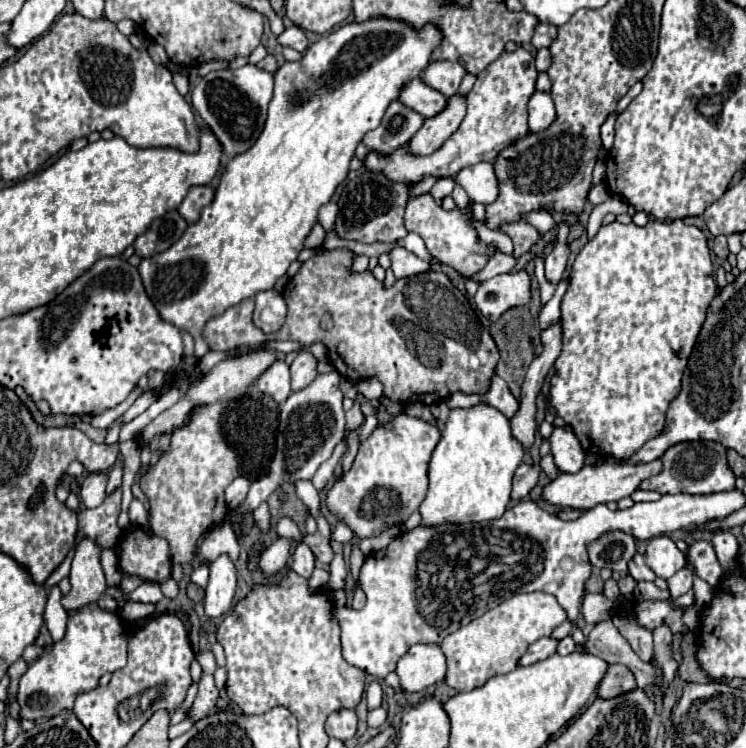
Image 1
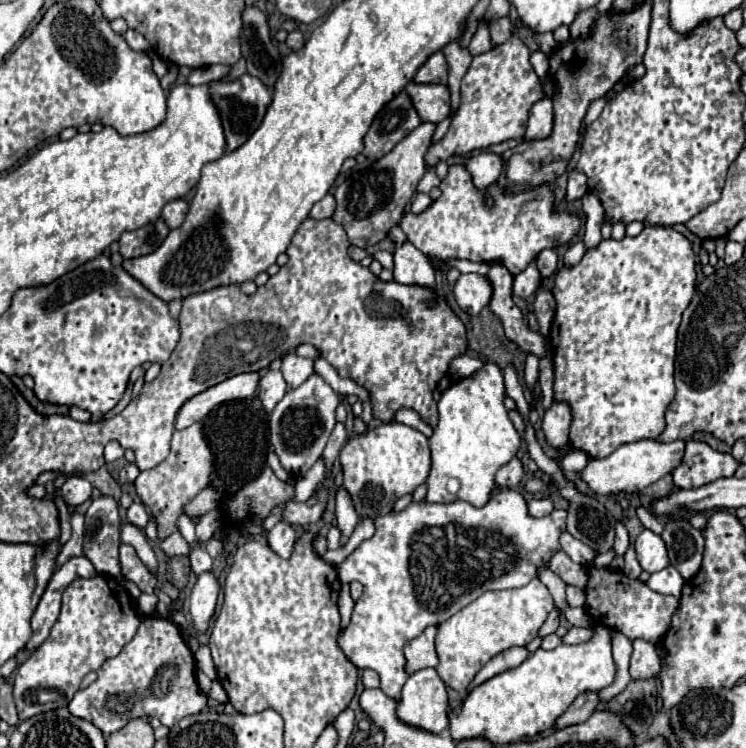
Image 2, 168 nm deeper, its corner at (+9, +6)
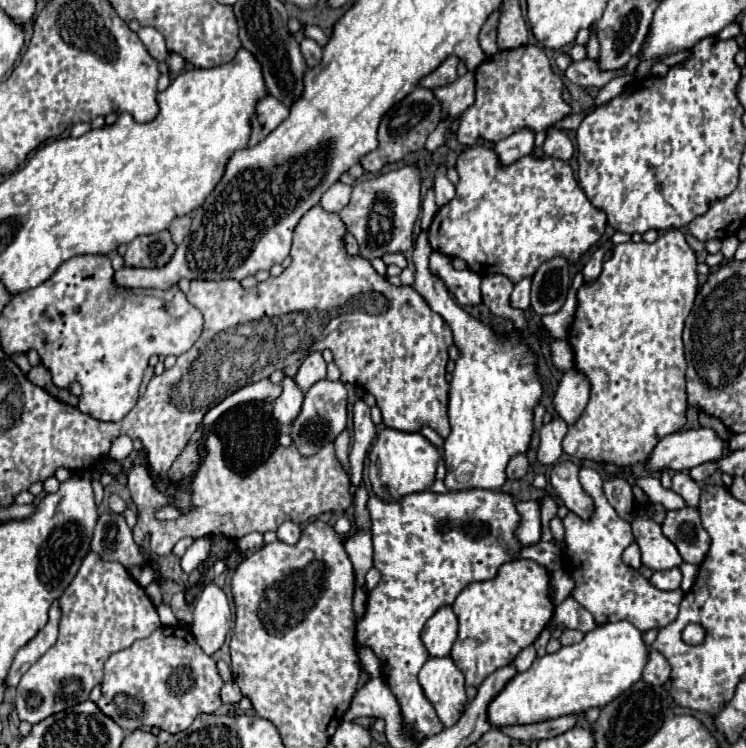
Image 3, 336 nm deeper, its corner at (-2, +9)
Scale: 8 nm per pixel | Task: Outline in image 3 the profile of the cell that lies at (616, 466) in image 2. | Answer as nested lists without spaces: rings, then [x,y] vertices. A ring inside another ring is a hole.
[[[712,428],[682,430],[658,442],[648,460],[648,470],[690,470],[722,456],[726,442]]]

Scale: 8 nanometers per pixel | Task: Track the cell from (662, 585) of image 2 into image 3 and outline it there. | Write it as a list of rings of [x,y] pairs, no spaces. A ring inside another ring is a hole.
[[[670,568],[670,570],[662,570],[662,572],[654,572],[650,582],[658,588],[658,590],[676,590],[680,588],[682,582],[682,574],[678,568]]]

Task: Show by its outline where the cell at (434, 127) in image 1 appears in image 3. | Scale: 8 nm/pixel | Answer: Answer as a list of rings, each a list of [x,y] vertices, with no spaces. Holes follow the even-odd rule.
[[[404,166],[394,172],[386,172],[378,178],[356,182],[352,190],[350,204],[340,210],[340,218],[346,224],[348,232],[354,234],[360,256],[366,260],[382,258],[384,254],[408,252],[414,244],[412,230],[420,214],[420,172],[412,166]]]

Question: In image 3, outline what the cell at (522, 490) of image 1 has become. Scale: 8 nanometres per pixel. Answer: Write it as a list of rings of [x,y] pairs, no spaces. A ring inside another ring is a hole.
[[[516,454],[510,458],[510,462],[506,466],[506,476],[508,476],[508,480],[518,480],[526,474],[526,470],[528,470],[526,454]]]

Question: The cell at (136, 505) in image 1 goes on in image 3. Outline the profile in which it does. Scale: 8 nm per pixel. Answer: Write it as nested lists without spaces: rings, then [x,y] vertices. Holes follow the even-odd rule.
[[[210,434],[204,440],[200,466],[190,480],[192,510],[180,514],[176,520],[166,522],[156,518],[156,512],[162,506],[170,504],[172,498],[156,488],[148,466],[136,464],[128,470],[128,488],[138,510],[136,526],[150,536],[150,552],[158,556],[168,556],[174,544],[184,536],[240,538],[236,542],[240,550],[258,550],[262,546],[262,534],[266,530],[276,530],[286,520],[304,524],[324,512],[344,512],[344,508],[350,508],[354,502],[350,494],[350,478],[346,478],[346,472],[338,464],[332,442],[328,446],[322,446],[320,452],[312,454],[312,458],[304,458],[294,444],[276,446],[268,460],[252,468],[248,474],[240,474],[226,464],[224,448],[216,434]]]

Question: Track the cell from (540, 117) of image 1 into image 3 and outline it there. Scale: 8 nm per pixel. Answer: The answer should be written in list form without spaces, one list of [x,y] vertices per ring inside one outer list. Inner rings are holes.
[[[550,128],[546,142],[544,142],[544,154],[558,158],[558,160],[570,160],[574,154],[574,146],[570,142],[570,138],[558,130],[558,128]]]

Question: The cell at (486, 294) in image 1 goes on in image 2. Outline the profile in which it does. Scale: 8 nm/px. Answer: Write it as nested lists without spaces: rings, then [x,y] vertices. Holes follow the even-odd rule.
[[[477,273],[461,275],[453,291],[459,307],[469,315],[479,315],[481,309],[487,307],[493,297],[491,281],[485,275],[477,275]]]

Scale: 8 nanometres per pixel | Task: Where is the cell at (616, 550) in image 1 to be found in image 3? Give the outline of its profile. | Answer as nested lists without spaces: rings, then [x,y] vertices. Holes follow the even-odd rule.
[[[572,460],[554,464],[554,468],[550,472],[550,486],[570,512],[578,514],[580,518],[588,518],[594,510],[594,502],[582,490],[582,486],[578,482],[578,470],[580,470],[580,466]]]

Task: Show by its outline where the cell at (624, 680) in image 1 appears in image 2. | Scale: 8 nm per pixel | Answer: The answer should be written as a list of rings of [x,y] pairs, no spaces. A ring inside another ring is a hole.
[[[585,691],[581,693],[571,707],[555,721],[555,729],[567,727],[567,725],[577,725],[589,719],[589,715],[599,707],[599,693],[597,691]]]

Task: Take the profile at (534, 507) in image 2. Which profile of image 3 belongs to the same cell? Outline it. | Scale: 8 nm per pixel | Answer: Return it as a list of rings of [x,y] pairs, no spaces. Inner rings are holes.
[[[536,500],[516,502],[516,510],[520,510],[520,526],[516,528],[516,538],[520,538],[520,546],[538,544],[542,536],[538,502]]]

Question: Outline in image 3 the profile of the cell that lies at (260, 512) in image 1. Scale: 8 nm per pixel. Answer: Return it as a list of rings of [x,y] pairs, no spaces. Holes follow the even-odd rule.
[[[284,522],[284,524],[280,524],[278,530],[276,530],[278,540],[280,540],[280,542],[286,542],[286,544],[296,544],[296,542],[300,540],[300,534],[302,534],[302,530],[300,530],[300,526],[294,524],[294,522]]]

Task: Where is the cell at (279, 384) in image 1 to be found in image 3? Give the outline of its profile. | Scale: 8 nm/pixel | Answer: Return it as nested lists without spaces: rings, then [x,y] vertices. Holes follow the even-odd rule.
[[[284,378],[282,388],[284,388],[282,396],[278,400],[274,400],[274,418],[280,424],[290,426],[296,420],[296,414],[300,414],[304,392],[296,386],[296,382],[292,378]]]

